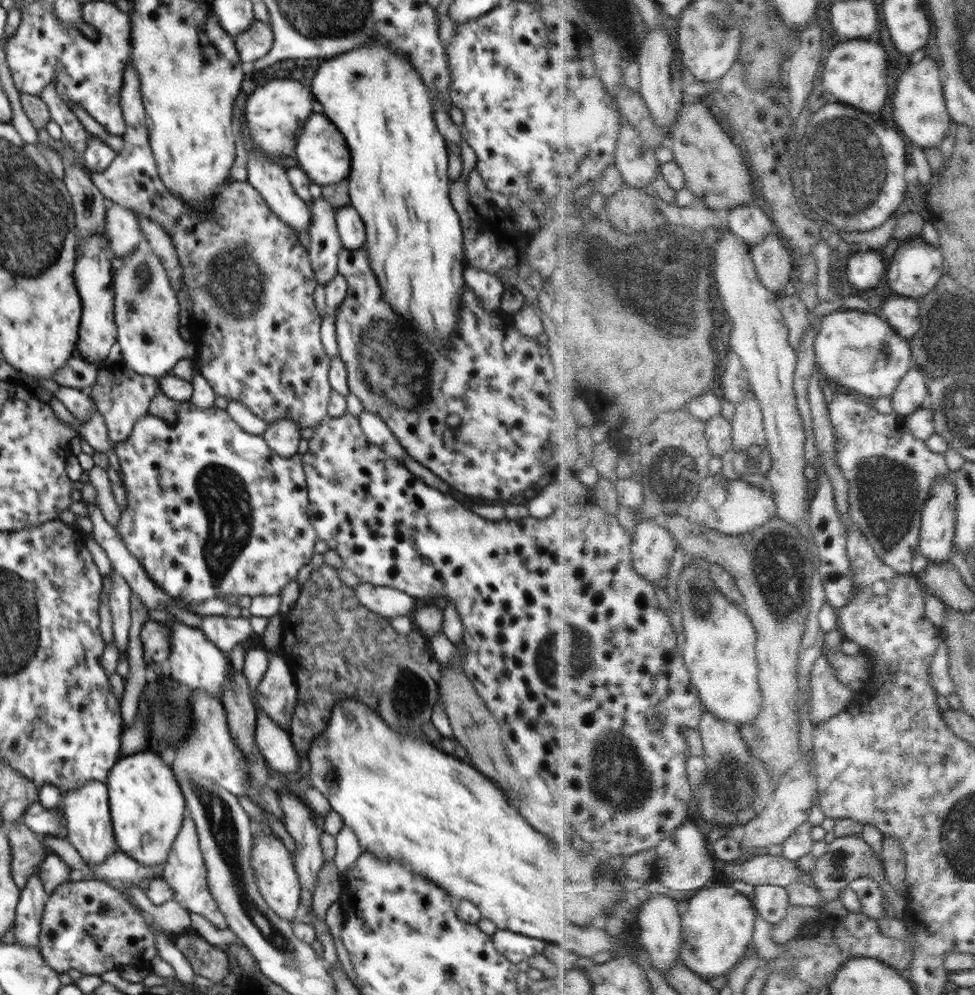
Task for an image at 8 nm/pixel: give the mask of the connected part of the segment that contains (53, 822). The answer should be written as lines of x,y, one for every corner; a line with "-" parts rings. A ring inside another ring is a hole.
39,802
26,807
26,812
19,818
28,829
38,835
60,837
60,828
67,828
65,816
58,810
49,810

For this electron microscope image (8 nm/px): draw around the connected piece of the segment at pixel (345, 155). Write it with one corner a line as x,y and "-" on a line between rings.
312,112
308,115
297,138
294,154
297,158
296,166
304,170
314,184
336,184
347,178
351,171
351,154
349,146
346,146
346,139
324,113

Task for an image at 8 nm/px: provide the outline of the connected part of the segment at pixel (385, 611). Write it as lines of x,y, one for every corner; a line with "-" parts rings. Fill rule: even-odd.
367,582
359,583
355,589
357,600
372,613
388,617
390,620
400,615
411,616
418,610
421,601
401,590
373,585

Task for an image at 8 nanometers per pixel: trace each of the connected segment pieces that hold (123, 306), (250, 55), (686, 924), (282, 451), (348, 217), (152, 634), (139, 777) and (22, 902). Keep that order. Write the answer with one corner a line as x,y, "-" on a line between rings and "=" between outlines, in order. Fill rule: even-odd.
143,234
143,241
141,244
139,244
138,248
135,248
133,252
130,254
127,254
127,256
118,256
122,258
122,261
120,262
120,265
122,262
124,262
124,265
117,269
114,266
113,271
113,283
114,283
114,292
115,292
115,309
114,309
114,318
115,318
115,324
117,327
117,345
121,349
121,357
122,362
121,365
127,366
129,369
132,369
132,371
141,374
142,376
150,376
150,377
162,377
174,369
174,366
176,363
178,363
181,359
194,359
196,357
196,354
198,353
198,347
194,343
194,341
185,342
182,340
179,334
179,320
178,320
178,312
179,312
179,305
178,305
178,298
176,297
176,293
174,292
174,289
172,289
170,285
170,281
168,279
168,276
166,275
166,270
164,269
164,266
162,265
162,262
160,259
158,259
158,256
152,253
152,249
150,249
150,245
148,243
148,240
145,238
145,235
=
255,20
248,30
237,34
233,39
242,62
254,62
266,56
272,48
273,40
273,30
260,20
=
730,886
700,890
683,909
682,959
704,978
726,976
742,961
757,933
757,905
=
277,418
274,422
268,422
262,438
278,457
291,458
298,453
301,430
291,418
=
348,204
335,211
335,219
343,247
351,251
363,251
365,226
358,211
=
148,620
141,630
141,641
143,644
143,659
146,664
152,661
154,664
166,664
171,653
170,629
157,621
=
150,750
126,755
114,763
106,783
115,843
123,854
148,868
166,862
187,814
184,796
170,770
173,766
162,760
168,762
=
42,862
28,880
26,887
20,890
15,916
16,936
14,936
14,945
26,945
36,951
39,951
41,916
49,897
40,881
40,866

